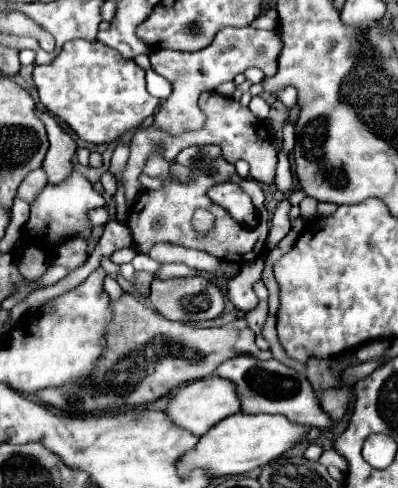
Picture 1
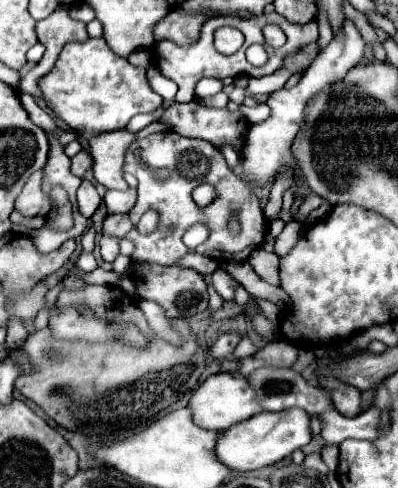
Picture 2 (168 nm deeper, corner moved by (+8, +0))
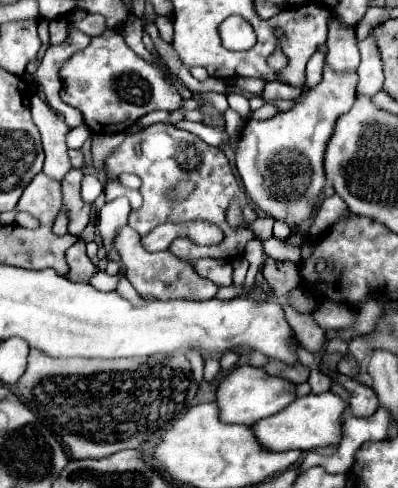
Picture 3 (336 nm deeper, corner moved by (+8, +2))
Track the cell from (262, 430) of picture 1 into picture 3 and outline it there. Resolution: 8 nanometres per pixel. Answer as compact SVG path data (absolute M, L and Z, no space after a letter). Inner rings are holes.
M308 394L292 402L286 410L264 418L254 424L254 434L262 446L266 446L270 452L276 450L302 450L308 452L312 448L324 448L324 446L336 446L342 438L342 414L346 412L348 404L332 394Z

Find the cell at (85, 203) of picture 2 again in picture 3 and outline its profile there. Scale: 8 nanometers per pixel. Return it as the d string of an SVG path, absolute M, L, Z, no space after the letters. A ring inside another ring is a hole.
M84 176L84 180L82 180L82 198L86 202L92 204L102 194L102 190L104 190L104 184L96 176Z

